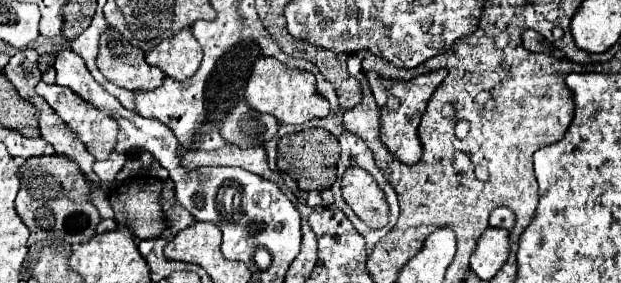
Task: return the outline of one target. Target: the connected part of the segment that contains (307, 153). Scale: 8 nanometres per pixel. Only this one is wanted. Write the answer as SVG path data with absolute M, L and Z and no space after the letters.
M304 129L278 141L278 169L288 173L302 191L324 191L336 181L340 143L326 129Z

